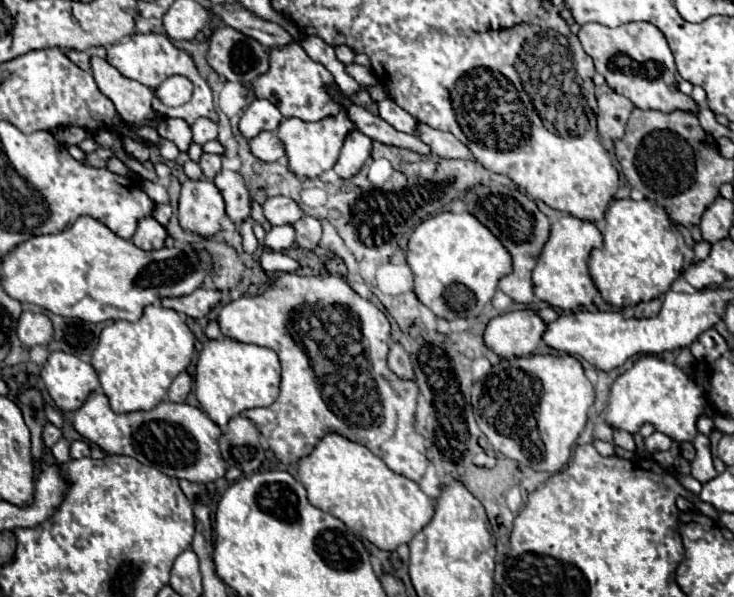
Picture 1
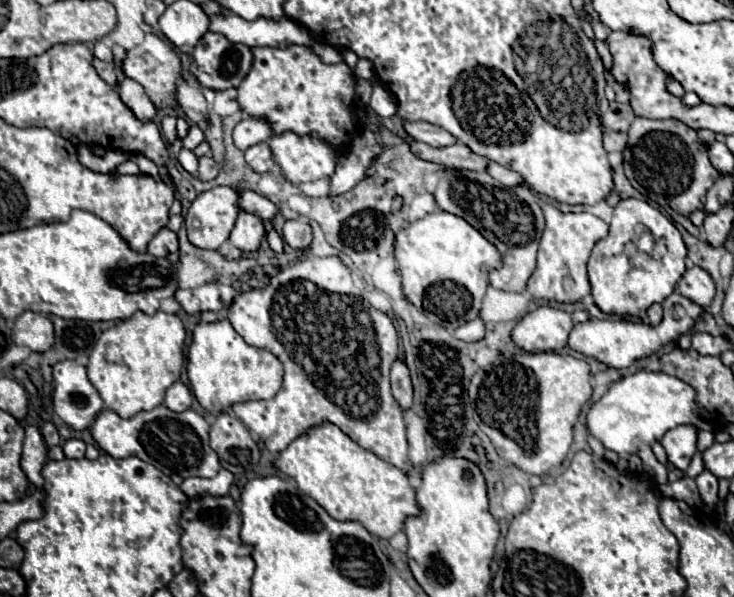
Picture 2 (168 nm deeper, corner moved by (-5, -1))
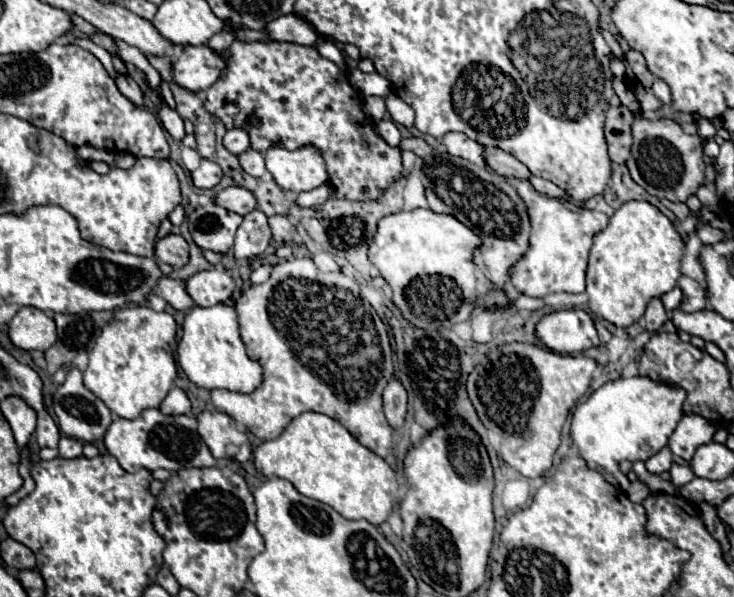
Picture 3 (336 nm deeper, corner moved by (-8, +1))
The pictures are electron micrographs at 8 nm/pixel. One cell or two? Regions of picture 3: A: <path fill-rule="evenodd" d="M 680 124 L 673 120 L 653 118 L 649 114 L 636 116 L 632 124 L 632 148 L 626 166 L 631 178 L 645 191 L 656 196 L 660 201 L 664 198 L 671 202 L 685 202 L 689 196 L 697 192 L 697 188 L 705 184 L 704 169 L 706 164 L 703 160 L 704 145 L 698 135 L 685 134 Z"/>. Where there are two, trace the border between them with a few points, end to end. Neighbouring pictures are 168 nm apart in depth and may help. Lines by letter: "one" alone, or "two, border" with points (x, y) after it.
A: one

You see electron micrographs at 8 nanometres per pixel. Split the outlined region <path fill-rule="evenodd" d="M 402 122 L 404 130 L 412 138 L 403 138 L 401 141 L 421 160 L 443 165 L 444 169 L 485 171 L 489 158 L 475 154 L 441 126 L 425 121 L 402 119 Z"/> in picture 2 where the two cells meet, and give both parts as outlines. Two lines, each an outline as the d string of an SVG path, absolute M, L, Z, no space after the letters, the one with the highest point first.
M402 119L404 130L412 136L412 139L422 141L427 145L435 146L435 148L441 148L444 146L451 146L457 143L452 133L443 130L441 126L435 126L430 122L416 121L411 122Z
M403 138L401 141L421 160L443 165L444 169L482 172L489 163L489 158L475 154L464 143L435 148L412 138Z

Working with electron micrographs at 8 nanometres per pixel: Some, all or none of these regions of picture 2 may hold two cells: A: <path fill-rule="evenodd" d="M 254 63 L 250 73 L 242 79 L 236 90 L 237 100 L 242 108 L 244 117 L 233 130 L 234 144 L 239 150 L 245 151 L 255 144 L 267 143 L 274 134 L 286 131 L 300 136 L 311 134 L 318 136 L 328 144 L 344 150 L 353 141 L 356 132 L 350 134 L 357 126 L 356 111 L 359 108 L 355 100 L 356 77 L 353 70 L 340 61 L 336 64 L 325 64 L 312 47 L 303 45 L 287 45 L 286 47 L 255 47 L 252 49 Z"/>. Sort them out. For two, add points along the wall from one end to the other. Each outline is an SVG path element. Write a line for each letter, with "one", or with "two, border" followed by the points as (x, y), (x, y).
A: two, border (244, 115), (261, 116), (270, 124), (274, 133)

